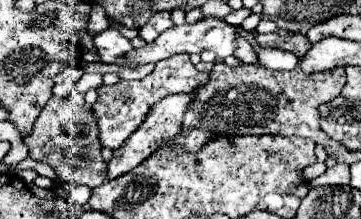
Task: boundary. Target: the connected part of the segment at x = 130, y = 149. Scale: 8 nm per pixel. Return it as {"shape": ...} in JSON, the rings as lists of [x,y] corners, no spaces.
{"shape":[[[179,93],[179,95],[169,95],[169,97],[161,99],[159,103],[155,103],[151,107],[147,119],[143,121],[143,125],[125,141],[123,147],[119,147],[117,151],[113,151],[113,157],[107,161],[107,179],[117,179],[117,177],[129,173],[133,167],[137,167],[147,157],[151,157],[165,139],[177,137],[181,133],[183,115],[185,115],[185,111],[187,111],[187,107],[189,107],[191,101],[193,101],[191,93]]]}

